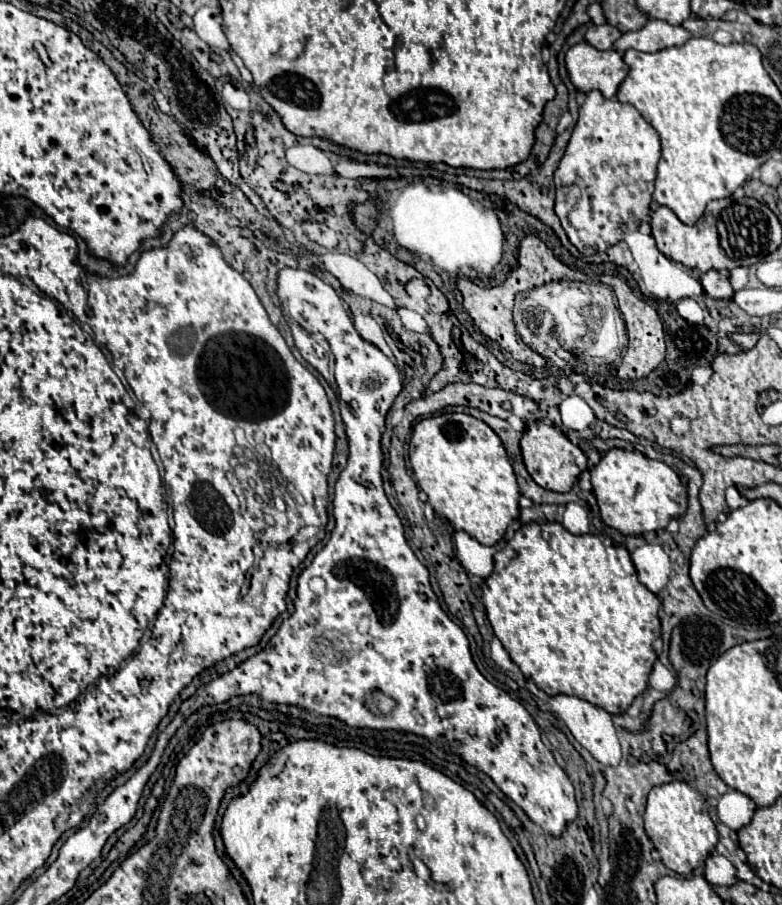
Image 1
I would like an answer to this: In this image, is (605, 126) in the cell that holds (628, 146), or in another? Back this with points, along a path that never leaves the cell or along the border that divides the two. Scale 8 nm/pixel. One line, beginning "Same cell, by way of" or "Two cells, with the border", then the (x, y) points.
Same cell, by way of (606, 124)

